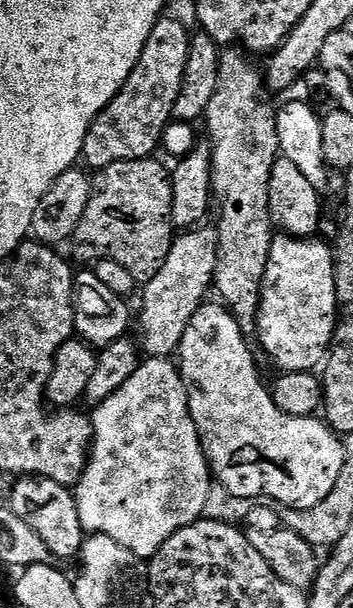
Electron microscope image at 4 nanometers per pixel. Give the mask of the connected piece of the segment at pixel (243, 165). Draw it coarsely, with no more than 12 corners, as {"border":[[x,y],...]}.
{"border":[[222,52],[204,117],[218,212],[213,287],[258,331],[280,153],[264,76]]}

